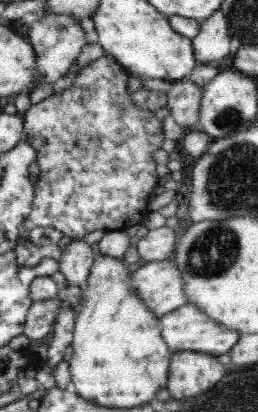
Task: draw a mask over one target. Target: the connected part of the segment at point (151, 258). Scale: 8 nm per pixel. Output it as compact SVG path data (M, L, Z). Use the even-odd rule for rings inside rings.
M175 228L151 229L137 243L142 263L170 260L177 249Z

